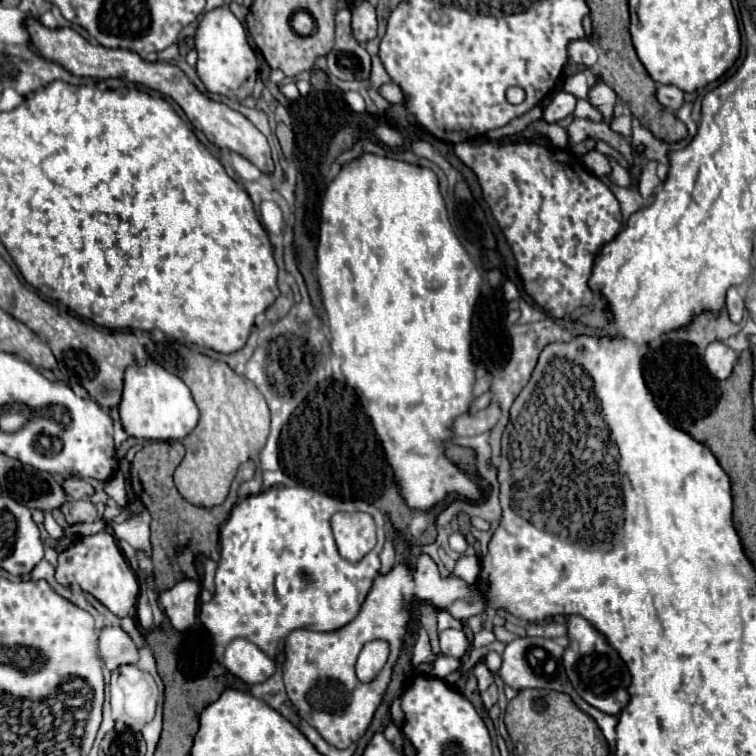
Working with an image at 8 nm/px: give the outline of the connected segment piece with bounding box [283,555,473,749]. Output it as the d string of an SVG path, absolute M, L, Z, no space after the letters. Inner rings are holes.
M421 555L417 557L413 567L397 563L391 573L379 575L359 615L349 625L329 633L297 629L287 637L287 659L283 663L287 697L295 705L299 717L313 725L329 745L337 749L347 749L351 743L365 735L391 679L391 669L399 657L405 637L405 625L409 621L407 607L413 597L431 603L439 611L447 611L449 605L459 599L473 601L473 591L471 585L459 577L443 579L433 559L429 555ZM375 639L383 639L389 643L389 657L385 667L371 683L361 683L355 675L355 661L363 645Z

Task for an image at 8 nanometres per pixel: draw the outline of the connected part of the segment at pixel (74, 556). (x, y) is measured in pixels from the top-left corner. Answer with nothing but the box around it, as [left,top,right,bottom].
[57,531,139,617]

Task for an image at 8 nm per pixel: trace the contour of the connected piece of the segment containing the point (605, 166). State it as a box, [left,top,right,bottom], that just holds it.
[583,151,611,177]

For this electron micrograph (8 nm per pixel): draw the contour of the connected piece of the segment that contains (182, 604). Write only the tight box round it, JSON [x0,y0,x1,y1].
[156,579,201,631]

